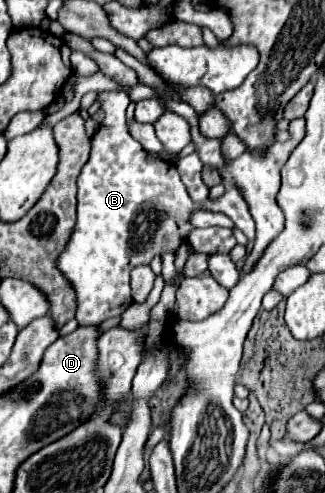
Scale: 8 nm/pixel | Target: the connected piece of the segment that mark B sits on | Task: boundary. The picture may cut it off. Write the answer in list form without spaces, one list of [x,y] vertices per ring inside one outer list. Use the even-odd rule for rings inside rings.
[[[100,92],[98,100],[102,102],[104,119],[99,124],[96,134],[92,136],[92,152],[90,160],[84,164],[82,174],[78,178],[78,222],[74,226],[72,238],[66,250],[58,258],[58,268],[72,282],[78,298],[76,318],[82,326],[100,324],[106,318],[120,316],[134,300],[130,294],[130,272],[140,264],[150,264],[154,256],[162,256],[164,252],[176,252],[182,244],[188,244],[188,234],[194,230],[190,218],[196,210],[222,212],[244,232],[248,239],[247,254],[251,252],[255,241],[256,227],[248,206],[236,188],[226,188],[220,198],[206,198],[202,204],[196,204],[182,180],[168,180],[168,172],[172,168],[170,162],[150,160],[148,152],[128,134],[126,128],[126,108],[130,98],[124,92]]]

